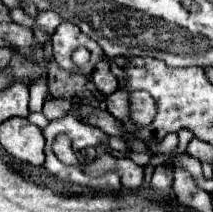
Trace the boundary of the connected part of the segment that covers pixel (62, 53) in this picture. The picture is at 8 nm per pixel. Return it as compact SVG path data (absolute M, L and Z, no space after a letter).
M62 22L54 36L52 36L52 50L54 50L54 60L58 62L60 68L76 68L76 64L72 62L72 52L78 48L88 48L92 54L92 60L86 68L92 68L96 62L102 60L102 48L88 38L86 34L80 32L80 28L76 24L70 22Z

